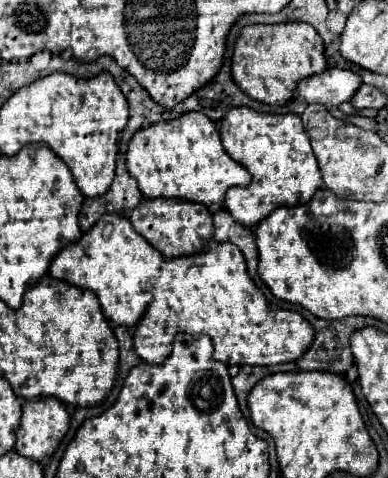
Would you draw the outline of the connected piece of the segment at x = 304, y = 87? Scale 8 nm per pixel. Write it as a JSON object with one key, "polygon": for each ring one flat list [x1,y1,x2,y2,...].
{"polygon":[[331,68,299,82,297,96,307,104,323,104,331,108,343,102,351,102,361,84,363,80,357,72]]}

